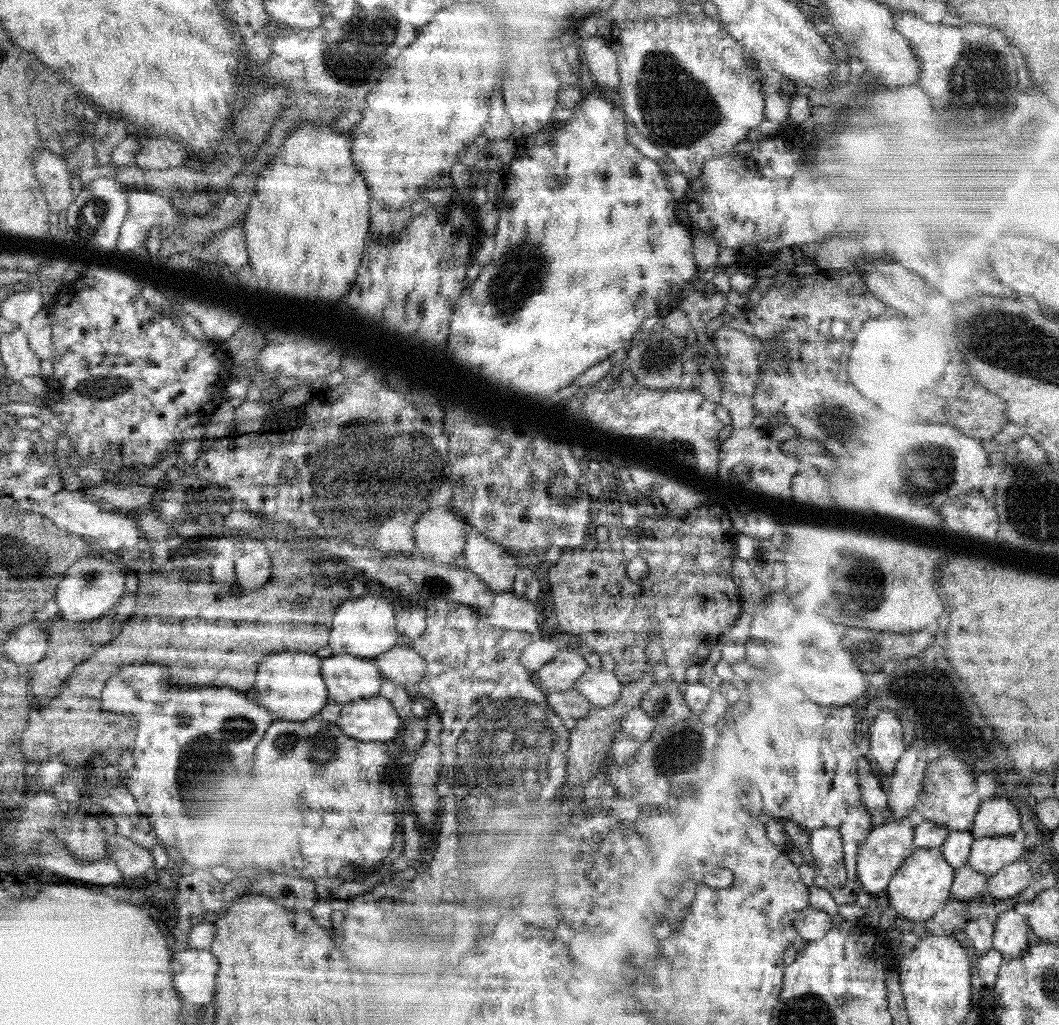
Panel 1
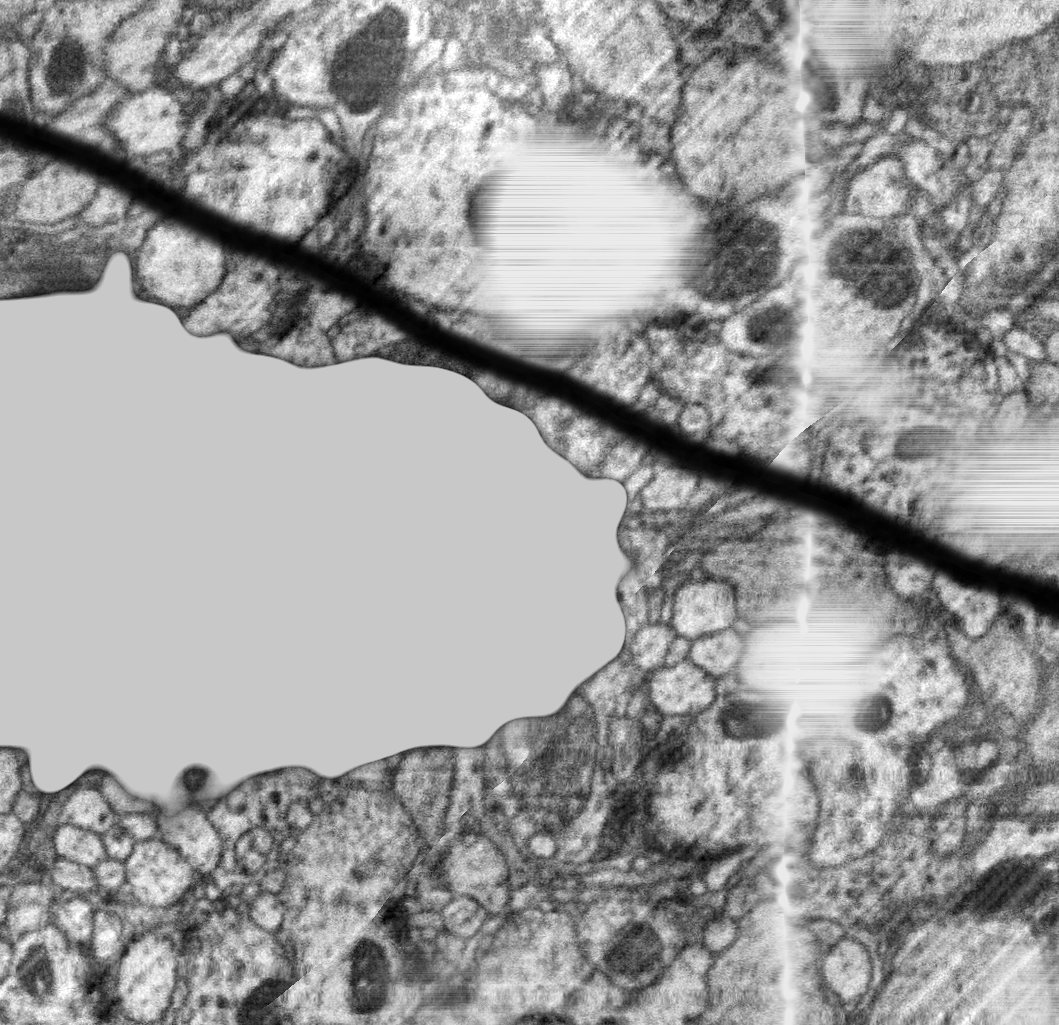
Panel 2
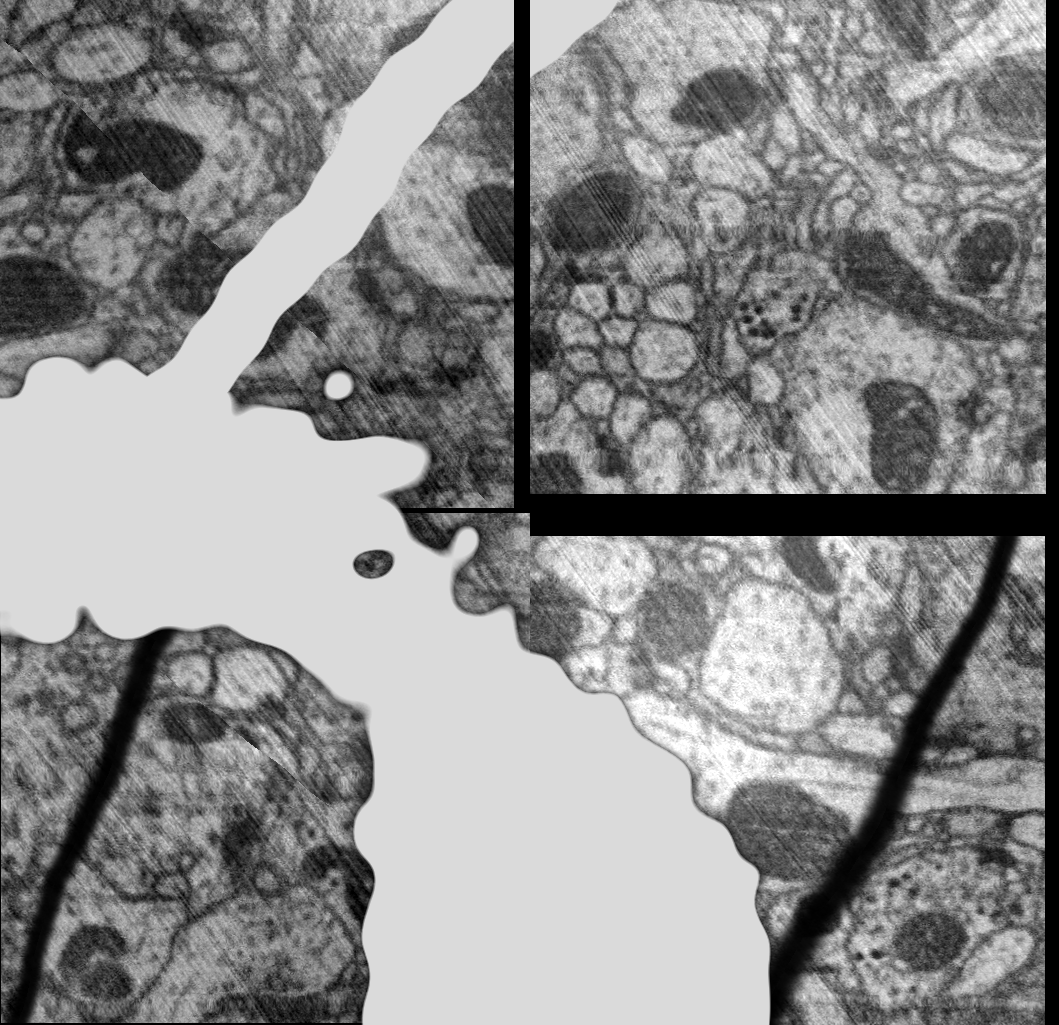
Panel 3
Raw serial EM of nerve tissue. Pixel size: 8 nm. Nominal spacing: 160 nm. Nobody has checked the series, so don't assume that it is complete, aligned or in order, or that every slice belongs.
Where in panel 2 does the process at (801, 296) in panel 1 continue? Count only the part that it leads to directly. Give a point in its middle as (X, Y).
(245, 301)

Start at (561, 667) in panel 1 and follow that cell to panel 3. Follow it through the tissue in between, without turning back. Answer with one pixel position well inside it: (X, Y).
(979, 155)

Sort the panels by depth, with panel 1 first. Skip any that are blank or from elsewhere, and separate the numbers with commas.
1, 2, 3

